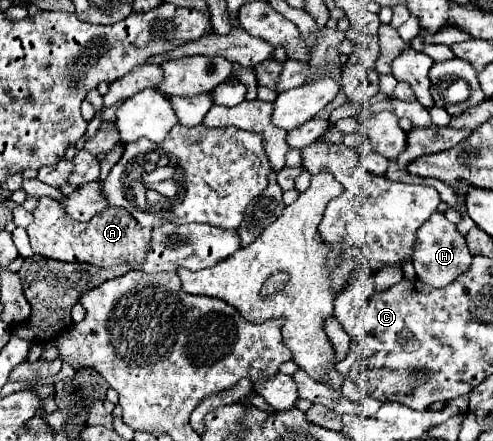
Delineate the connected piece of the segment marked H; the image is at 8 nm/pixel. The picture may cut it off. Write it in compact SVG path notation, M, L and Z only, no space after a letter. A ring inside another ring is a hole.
M435 212L419 230L417 230L417 244L413 252L413 266L417 272L417 280L433 286L433 288L445 288L451 284L457 276L469 270L473 256L469 254L469 248L465 244L465 238L457 232L455 224L451 224L445 214Z

